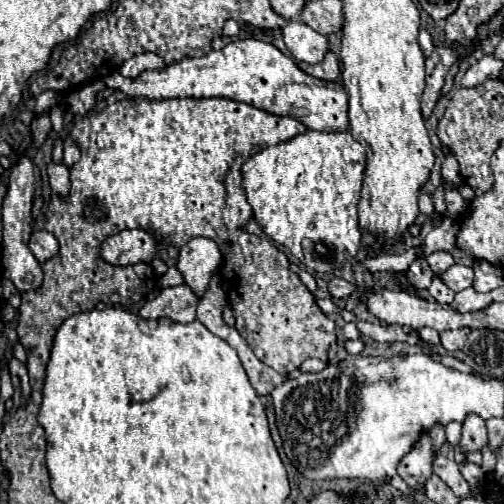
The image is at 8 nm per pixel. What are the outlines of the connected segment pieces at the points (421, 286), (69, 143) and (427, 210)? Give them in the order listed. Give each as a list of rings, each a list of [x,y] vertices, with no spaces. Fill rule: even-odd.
[[[417,260],[411,270],[405,274],[405,280],[409,286],[417,288],[417,290],[425,290],[431,286],[433,282],[433,270],[429,268],[427,260]]]
[[[67,136],[67,138],[65,138],[63,162],[65,162],[67,166],[73,166],[77,160],[79,160],[79,148],[77,148],[77,144],[73,142],[73,138],[71,138],[71,136]]]
[[[421,188],[421,192],[419,192],[418,207],[420,213],[425,215],[430,215],[434,212],[432,197],[429,193],[425,192],[423,188]]]

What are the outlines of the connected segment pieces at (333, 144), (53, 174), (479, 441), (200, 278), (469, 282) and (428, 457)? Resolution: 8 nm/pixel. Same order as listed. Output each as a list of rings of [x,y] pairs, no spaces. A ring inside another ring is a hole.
[[[307,130],[295,138],[269,146],[253,154],[241,168],[243,188],[247,202],[253,208],[255,222],[277,244],[285,246],[295,260],[313,272],[333,272],[341,268],[349,258],[355,258],[361,242],[361,230],[357,222],[357,202],[363,184],[365,170],[365,146],[359,144],[347,130],[319,132]]]
[[[47,164],[47,174],[51,182],[51,190],[57,192],[59,196],[69,194],[69,168],[65,164]]]
[[[469,414],[463,422],[463,436],[461,436],[461,450],[471,452],[471,450],[481,450],[487,444],[487,430],[485,430],[485,420],[479,418],[477,414]]]
[[[199,236],[189,240],[181,248],[177,268],[183,274],[185,284],[189,284],[197,292],[197,296],[201,296],[219,262],[221,262],[219,246],[213,240]]]
[[[453,264],[449,270],[443,272],[443,282],[453,290],[453,292],[461,292],[469,286],[473,286],[473,272],[471,268],[463,266],[463,264]]]
[[[423,432],[421,438],[411,448],[411,452],[401,458],[397,472],[411,488],[421,488],[421,484],[431,476],[431,464],[433,464],[433,444],[429,432]]]

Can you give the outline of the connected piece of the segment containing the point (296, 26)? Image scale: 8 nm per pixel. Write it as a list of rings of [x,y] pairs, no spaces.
[[[299,20],[287,22],[283,28],[283,40],[293,58],[307,64],[321,64],[329,52],[329,38]]]

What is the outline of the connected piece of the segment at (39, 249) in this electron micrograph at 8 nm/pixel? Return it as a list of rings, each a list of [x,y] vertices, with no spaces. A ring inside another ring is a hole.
[[[39,230],[39,232],[33,232],[31,234],[31,240],[29,240],[29,248],[33,252],[33,256],[43,264],[45,260],[53,258],[57,252],[59,252],[59,244],[55,240],[55,236],[47,230]]]

